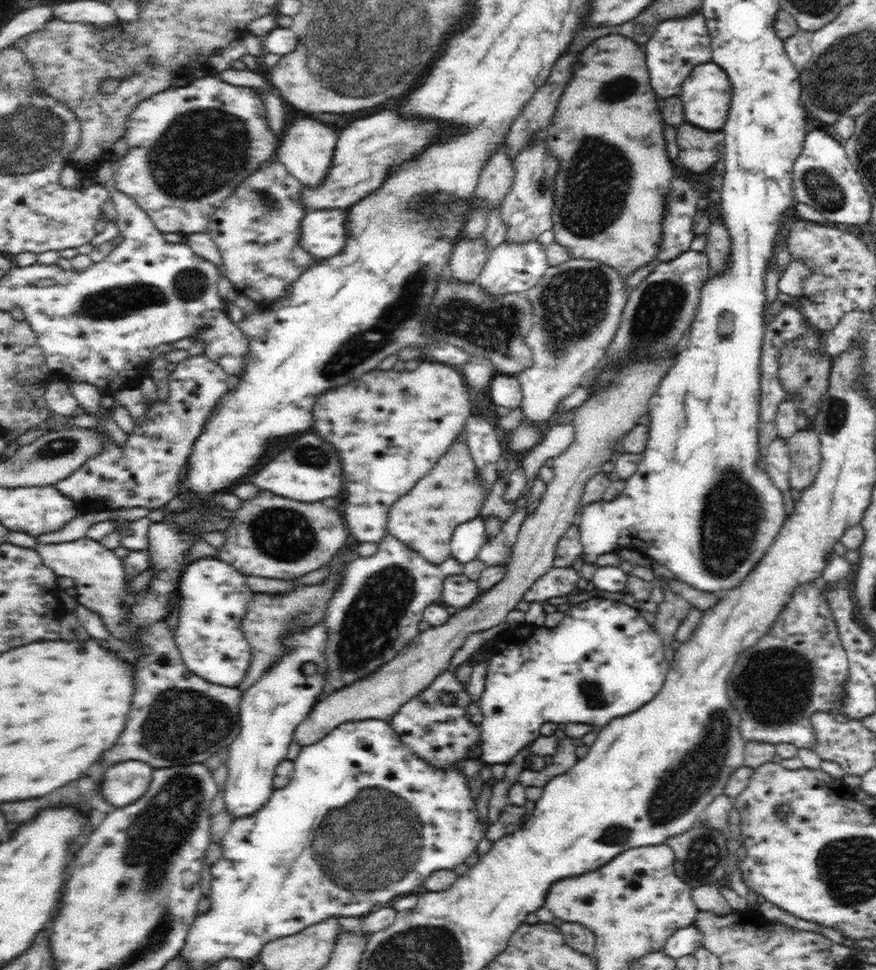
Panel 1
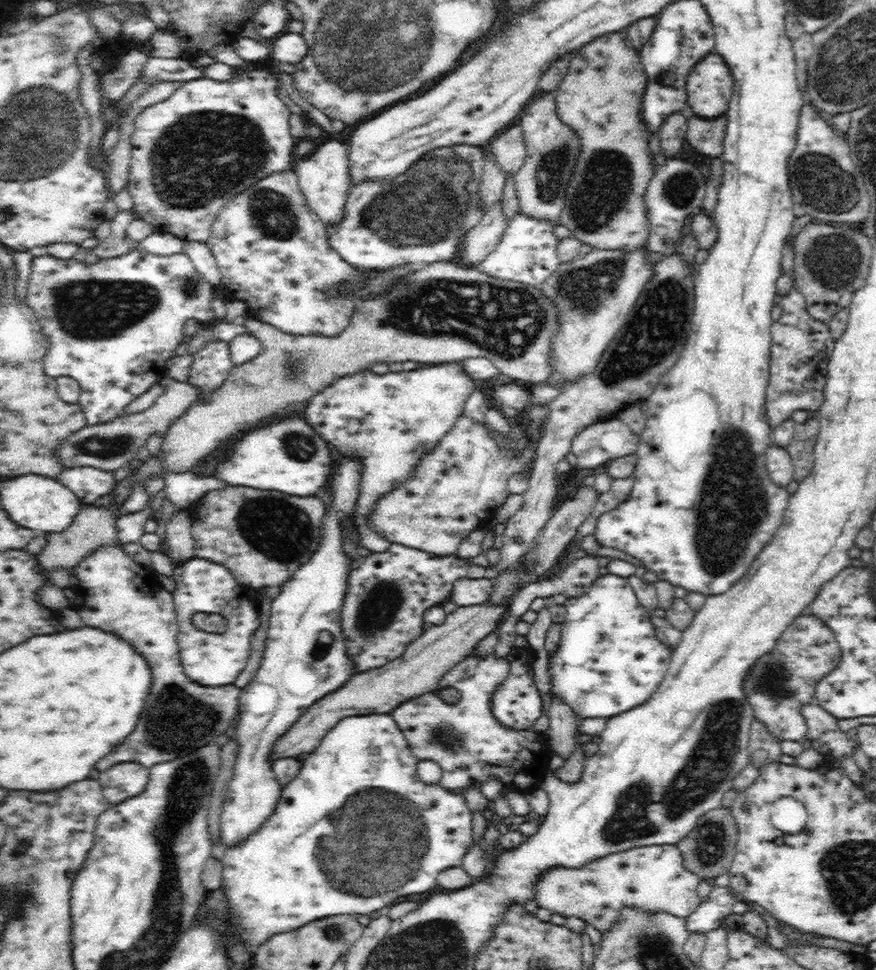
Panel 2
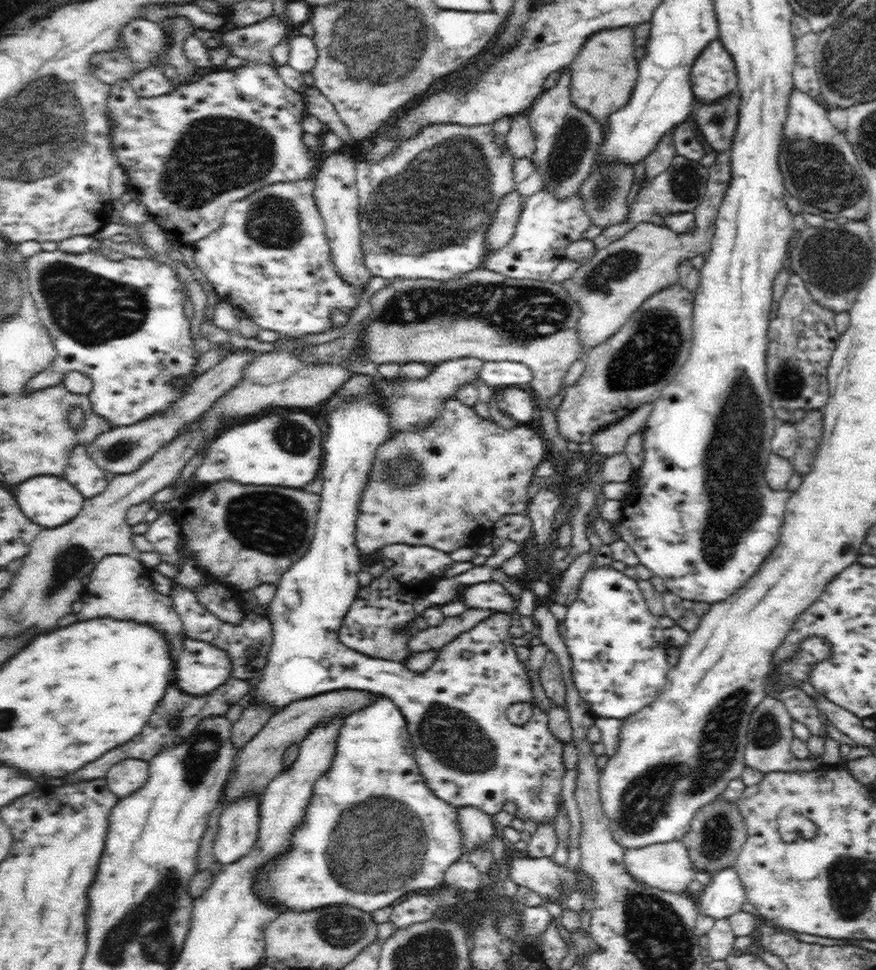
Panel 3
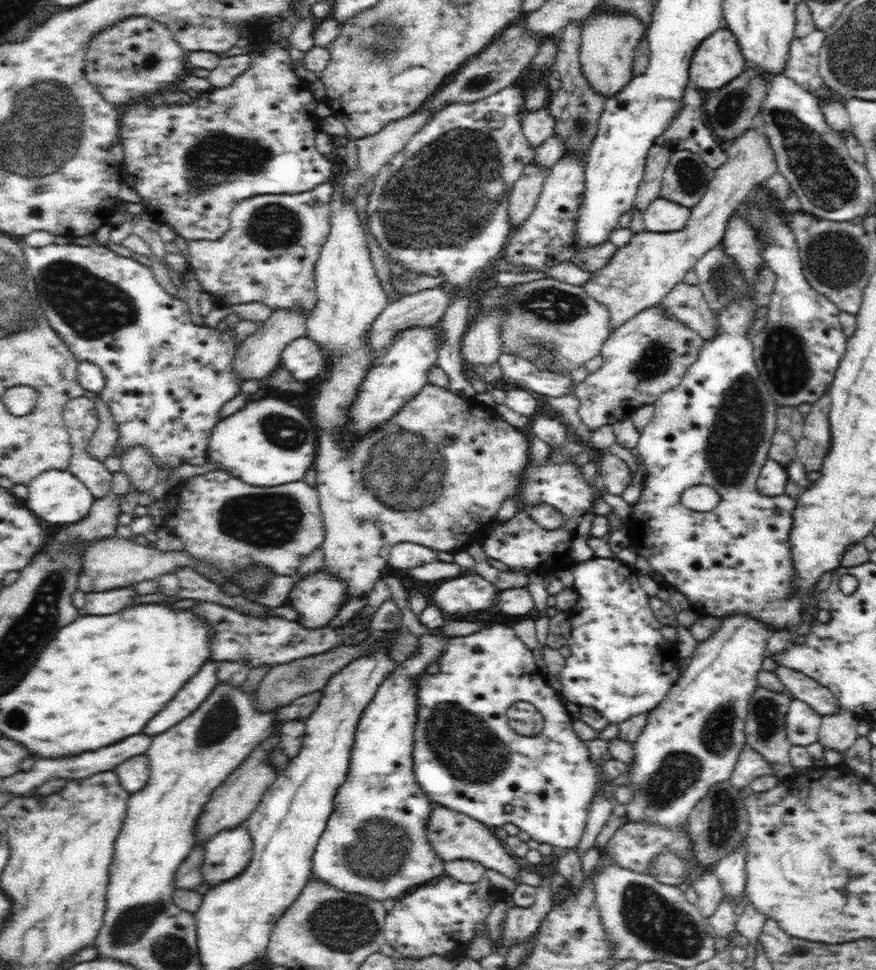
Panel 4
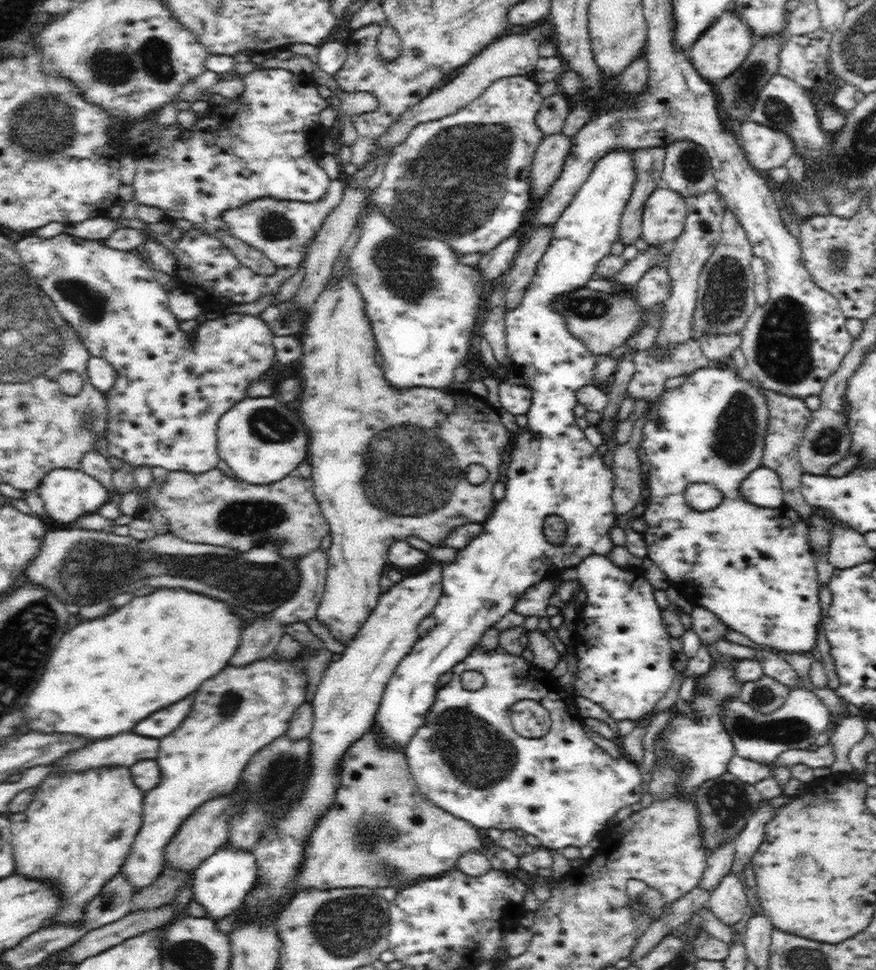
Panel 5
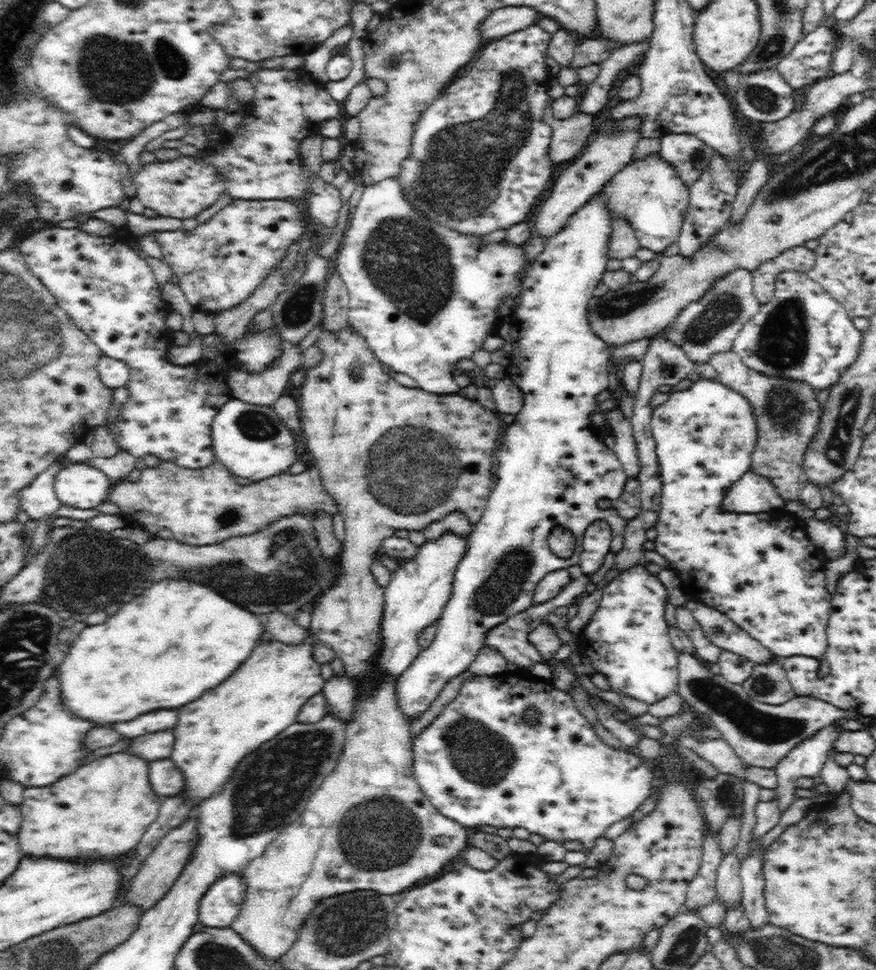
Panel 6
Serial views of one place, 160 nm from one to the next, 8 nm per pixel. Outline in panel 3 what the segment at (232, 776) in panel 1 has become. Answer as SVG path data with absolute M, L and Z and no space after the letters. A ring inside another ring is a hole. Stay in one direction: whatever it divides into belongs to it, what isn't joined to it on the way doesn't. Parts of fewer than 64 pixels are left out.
M372 390L372 392L366 392L364 396L351 400L340 400L340 406L336 410L332 410L326 417L326 424L330 424L328 428L328 438L326 438L326 444L324 444L324 462L322 462L322 470L320 470L320 478L322 478L322 494L319 513L317 514L317 521L315 533L312 542L305 552L304 556L292 563L290 568L277 584L275 597L270 601L269 613L266 617L271 622L273 639L272 644L269 646L267 652L266 666L262 669L262 674L255 680L253 688L251 690L250 701L248 704L258 703L258 705L266 705L266 707L274 707L276 711L282 711L286 706L293 704L301 699L313 698L313 696L319 693L333 692L334 690L364 690L372 694L385 695L388 699L392 700L392 703L396 704L396 707L400 708L400 713L404 714L404 719L407 720L408 733L410 733L410 739L413 744L414 757L418 764L421 776L424 777L424 781L428 785L428 788L432 790L432 793L436 794L442 801L448 802L456 808L460 807L476 807L486 814L493 816L497 812L502 810L502 802L516 802L518 810L516 810L516 818L520 818L523 822L523 818L530 818L530 820L536 820L536 822L549 822L554 818L554 814L558 812L558 800L560 800L560 793L562 792L562 776L564 776L564 766L562 766L562 741L556 736L550 733L548 729L548 718L546 714L534 704L534 716L531 717L530 722L524 724L524 726L516 726L511 724L507 718L507 708L516 703L528 703L532 702L532 686L524 672L524 666L522 661L516 657L514 652L514 646L510 640L510 634L508 634L508 626L512 624L510 622L511 615L508 613L497 612L496 614L486 617L482 622L478 622L474 628L470 628L466 632L460 633L456 638L446 643L438 652L436 660L432 662L432 666L424 672L412 672L407 669L407 666L403 662L394 662L390 660L382 660L376 658L366 657L360 652L356 652L351 648L342 644L342 641L338 639L337 632L341 628L342 620L344 620L345 614L350 610L352 603L355 601L357 592L360 588L360 582L356 574L362 569L362 561L360 561L360 551L356 548L356 518L360 509L360 496L364 493L365 487L368 482L368 474L372 470L372 464L375 462L376 450L382 442L389 438L389 416L387 410L385 410L385 400L383 396L379 394L379 390ZM259 796L240 797L215 815L218 828L214 835L213 856L216 862L230 865L248 854L260 831Z

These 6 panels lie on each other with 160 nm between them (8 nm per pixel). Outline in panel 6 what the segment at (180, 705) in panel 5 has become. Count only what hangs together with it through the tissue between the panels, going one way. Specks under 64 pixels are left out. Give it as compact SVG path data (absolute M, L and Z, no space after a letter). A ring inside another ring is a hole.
M156 710L150 714L142 714L136 720L116 724L114 728L124 734L128 739L136 739L144 736L148 732L162 732L162 730L172 730L178 722L178 712L176 710Z

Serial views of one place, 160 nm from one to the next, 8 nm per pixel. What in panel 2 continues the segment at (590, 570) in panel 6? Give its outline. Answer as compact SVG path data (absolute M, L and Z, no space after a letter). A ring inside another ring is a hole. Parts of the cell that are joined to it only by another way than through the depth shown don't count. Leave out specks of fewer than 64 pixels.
M603 571L600 576L592 583L592 586L584 592L584 594L576 597L569 597L565 602L567 613L565 620L561 624L561 637L556 650L549 656L547 660L548 669L551 674L551 691L553 696L562 699L578 718L606 718L607 720L618 716L620 713L628 712L628 710L636 709L638 706L645 704L658 690L658 686L664 680L668 667L671 662L671 654L673 649L662 643L656 637L656 627L650 622L652 616L651 610L646 609L639 603L636 598L635 591L631 587L626 577L611 574Z

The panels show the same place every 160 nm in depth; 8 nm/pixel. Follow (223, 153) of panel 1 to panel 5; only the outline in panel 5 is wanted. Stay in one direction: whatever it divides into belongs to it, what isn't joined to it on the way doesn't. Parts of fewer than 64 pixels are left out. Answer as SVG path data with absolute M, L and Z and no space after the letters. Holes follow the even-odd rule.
M265 68L256 69L243 76L244 91L235 98L229 98L225 100L225 103L212 103L210 106L209 115L205 117L197 118L194 122L193 128L187 131L182 131L177 123L168 126L168 128L160 129L155 132L150 142L146 142L145 145L140 145L140 149L135 151L135 156L140 161L137 166L135 177L133 178L131 186L134 188L136 198L139 204L146 204L146 206L156 206L156 208L162 210L164 218L172 219L174 222L177 220L187 220L194 225L194 229L198 231L204 231L204 234L210 234L212 238L222 241L222 245L227 247L232 254L236 256L242 264L249 266L253 272L258 275L271 275L274 272L273 262L268 261L265 255L260 253L260 250L253 249L252 246L246 246L244 242L238 241L233 238L233 234L226 231L225 222L221 219L224 212L231 209L236 209L247 201L255 201L261 198L273 198L277 201L302 201L302 202L314 202L319 201L327 193L330 186L331 179L326 173L326 170L318 163L320 157L320 150L318 150L318 144L316 140L320 140L318 135L323 135L322 124L320 124L320 112L324 108L328 108L329 99L323 98L316 90L316 84L308 85L304 79L307 78L305 73L293 73L284 68Z

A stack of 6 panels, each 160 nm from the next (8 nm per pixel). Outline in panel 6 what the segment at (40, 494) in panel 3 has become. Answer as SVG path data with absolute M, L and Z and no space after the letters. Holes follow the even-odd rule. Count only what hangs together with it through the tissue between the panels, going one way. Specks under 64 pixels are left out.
M73 462L56 474L53 487L61 504L72 508L96 508L106 502L114 483L89 462Z

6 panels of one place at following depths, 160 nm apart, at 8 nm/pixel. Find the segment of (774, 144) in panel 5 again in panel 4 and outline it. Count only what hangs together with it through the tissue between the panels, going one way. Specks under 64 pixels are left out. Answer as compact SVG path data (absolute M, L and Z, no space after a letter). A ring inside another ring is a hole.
M761 127L750 128L740 138L732 141L732 144L730 143L727 148L727 161L714 171L713 179L708 184L708 190L699 200L699 203L691 207L689 222L683 230L672 233L652 233L648 231L634 233L630 242L626 246L618 248L616 254L609 258L609 263L595 270L594 276L584 284L584 290L592 298L604 303L604 306L607 306L610 310L611 326L617 329L639 312L650 307L656 307L670 290L682 283L686 273L694 268L696 262L706 252L712 251L723 241L724 232L728 228L728 220L732 218L734 213L742 210L741 205L745 203L751 193L754 193L753 189L764 184L776 172L775 154Z

